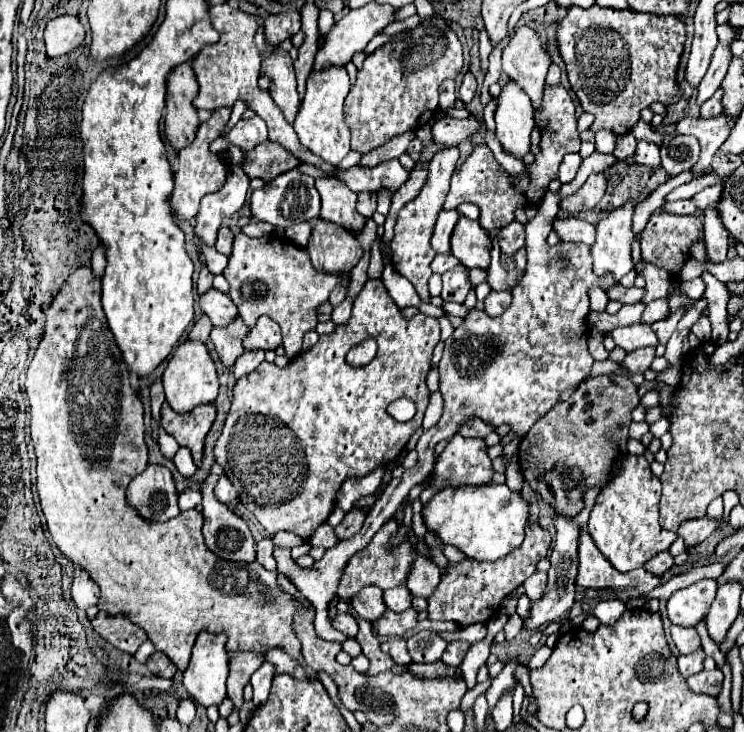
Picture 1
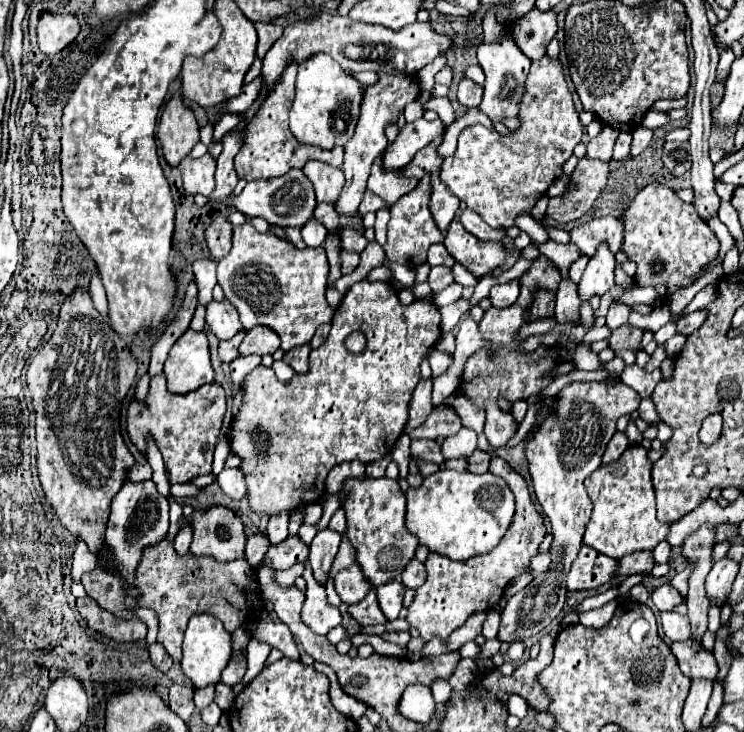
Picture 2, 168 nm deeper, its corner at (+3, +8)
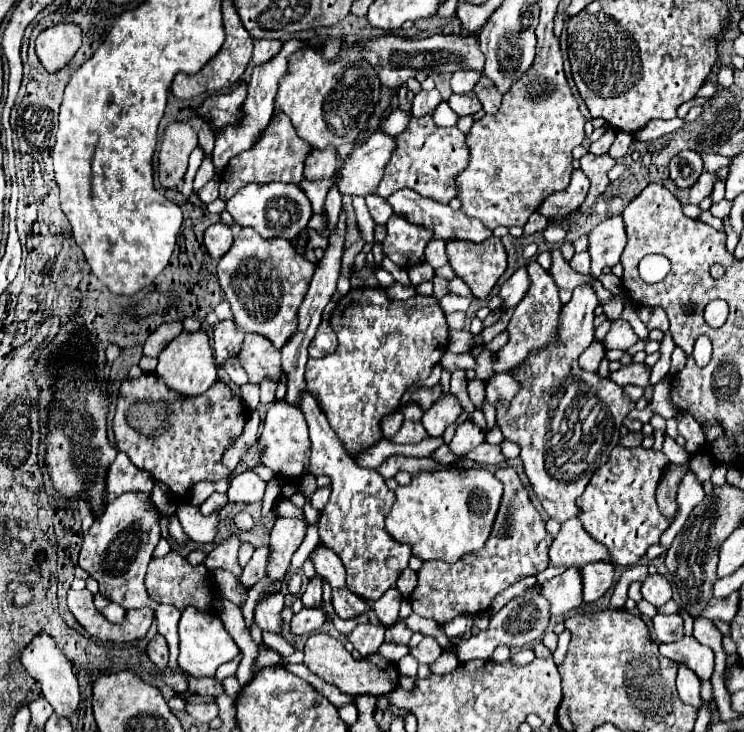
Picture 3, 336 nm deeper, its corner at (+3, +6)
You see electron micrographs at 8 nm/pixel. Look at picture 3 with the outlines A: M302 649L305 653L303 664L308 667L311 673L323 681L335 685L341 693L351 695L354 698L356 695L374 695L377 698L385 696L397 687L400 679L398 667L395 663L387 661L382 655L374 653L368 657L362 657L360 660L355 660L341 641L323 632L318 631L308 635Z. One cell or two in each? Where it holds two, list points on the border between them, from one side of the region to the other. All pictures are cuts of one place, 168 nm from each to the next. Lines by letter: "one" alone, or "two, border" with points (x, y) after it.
A: one

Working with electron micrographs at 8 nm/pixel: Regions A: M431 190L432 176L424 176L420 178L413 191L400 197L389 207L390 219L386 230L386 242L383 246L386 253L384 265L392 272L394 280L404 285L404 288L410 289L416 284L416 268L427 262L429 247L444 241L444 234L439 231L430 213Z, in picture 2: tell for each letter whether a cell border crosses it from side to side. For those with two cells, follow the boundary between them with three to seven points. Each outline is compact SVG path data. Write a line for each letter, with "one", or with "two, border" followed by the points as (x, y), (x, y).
A: two, border (386, 260), (401, 264), (415, 268)

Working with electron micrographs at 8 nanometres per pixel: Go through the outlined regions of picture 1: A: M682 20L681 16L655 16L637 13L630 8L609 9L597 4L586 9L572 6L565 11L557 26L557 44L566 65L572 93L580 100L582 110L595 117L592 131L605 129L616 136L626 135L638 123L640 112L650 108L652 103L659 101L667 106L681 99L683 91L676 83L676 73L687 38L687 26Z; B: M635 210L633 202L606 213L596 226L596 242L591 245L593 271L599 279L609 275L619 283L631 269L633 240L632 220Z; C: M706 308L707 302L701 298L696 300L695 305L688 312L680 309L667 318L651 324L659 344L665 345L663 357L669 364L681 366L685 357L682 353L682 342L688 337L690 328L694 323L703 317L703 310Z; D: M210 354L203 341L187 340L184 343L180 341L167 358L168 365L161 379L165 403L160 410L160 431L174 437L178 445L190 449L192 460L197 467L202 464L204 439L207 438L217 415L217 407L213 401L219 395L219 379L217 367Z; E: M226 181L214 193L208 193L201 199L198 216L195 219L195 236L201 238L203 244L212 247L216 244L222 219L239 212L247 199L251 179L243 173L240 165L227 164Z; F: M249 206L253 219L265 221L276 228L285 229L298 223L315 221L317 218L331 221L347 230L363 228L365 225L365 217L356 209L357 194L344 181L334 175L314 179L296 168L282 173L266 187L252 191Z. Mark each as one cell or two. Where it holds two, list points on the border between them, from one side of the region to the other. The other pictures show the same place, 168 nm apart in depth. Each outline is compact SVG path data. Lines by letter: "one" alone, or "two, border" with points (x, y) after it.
A: one
B: one
C: two, border (685, 311), (675, 328), (665, 344)
D: two, border (165, 402), (182, 413), (198, 404), (212, 402)
E: one
F: two, border (315, 179), (314, 185), (320, 200), (319, 217)

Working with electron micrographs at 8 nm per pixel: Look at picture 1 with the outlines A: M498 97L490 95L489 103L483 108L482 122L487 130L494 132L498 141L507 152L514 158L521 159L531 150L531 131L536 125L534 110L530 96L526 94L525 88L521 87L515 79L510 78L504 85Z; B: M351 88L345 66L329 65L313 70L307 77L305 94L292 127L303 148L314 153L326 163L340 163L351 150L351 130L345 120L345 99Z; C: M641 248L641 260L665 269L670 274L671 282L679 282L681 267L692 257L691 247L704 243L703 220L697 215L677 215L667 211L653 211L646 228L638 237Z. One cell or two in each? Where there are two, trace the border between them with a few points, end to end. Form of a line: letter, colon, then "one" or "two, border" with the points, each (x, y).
A: two, border (496, 97), (497, 103), (493, 111), (495, 132)
B: one
C: one

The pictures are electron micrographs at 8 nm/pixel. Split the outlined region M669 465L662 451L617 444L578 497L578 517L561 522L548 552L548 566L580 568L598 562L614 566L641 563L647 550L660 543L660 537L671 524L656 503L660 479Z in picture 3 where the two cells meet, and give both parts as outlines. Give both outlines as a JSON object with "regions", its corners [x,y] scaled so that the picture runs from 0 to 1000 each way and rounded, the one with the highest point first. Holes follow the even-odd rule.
{"regions":[[[[829,607],[812,635],[797,646],[786,672],[777,679],[777,709],[796,736],[816,747],[825,773],[862,769],[870,751],[887,742],[887,734],[902,716],[882,687],[887,654],[899,635],[899,627],[890,616]]],[[[777,706],[754,713],[737,754],[737,773],[780,776],[804,768],[823,769],[816,747],[789,730]]]]}

